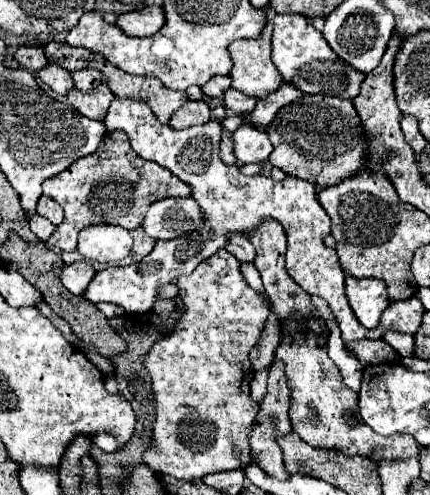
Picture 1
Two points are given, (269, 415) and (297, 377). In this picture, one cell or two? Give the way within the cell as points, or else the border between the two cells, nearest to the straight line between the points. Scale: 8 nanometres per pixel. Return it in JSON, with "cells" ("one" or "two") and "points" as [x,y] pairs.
{"cells":"two","points":[[273,363],[282,362],[283,374],[286,374],[287,377],[287,388],[290,394],[287,410],[291,421],[291,432]]}

